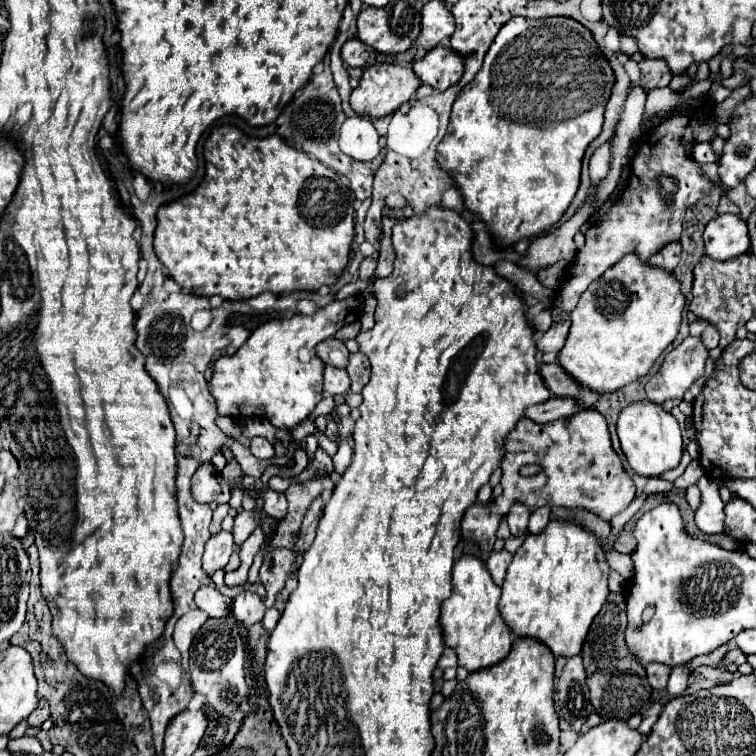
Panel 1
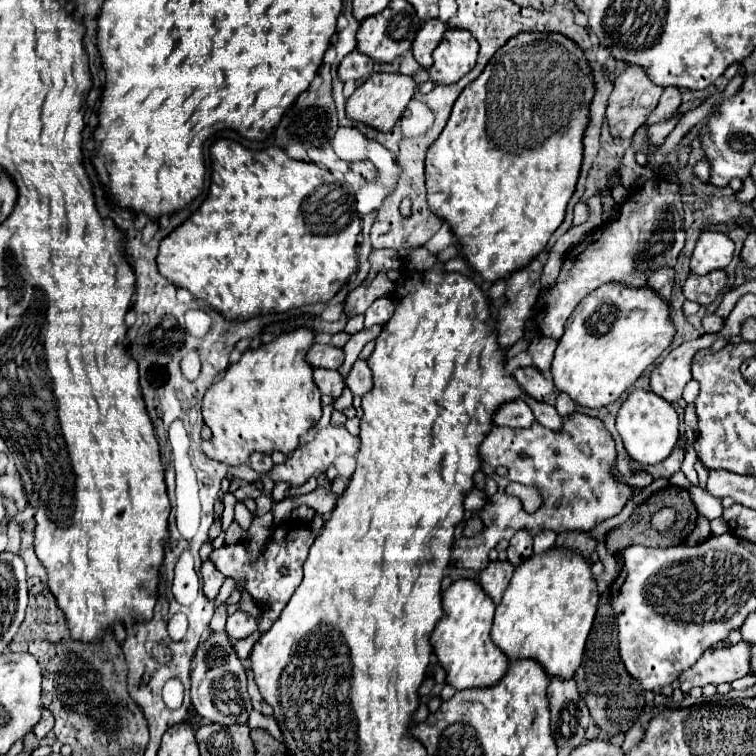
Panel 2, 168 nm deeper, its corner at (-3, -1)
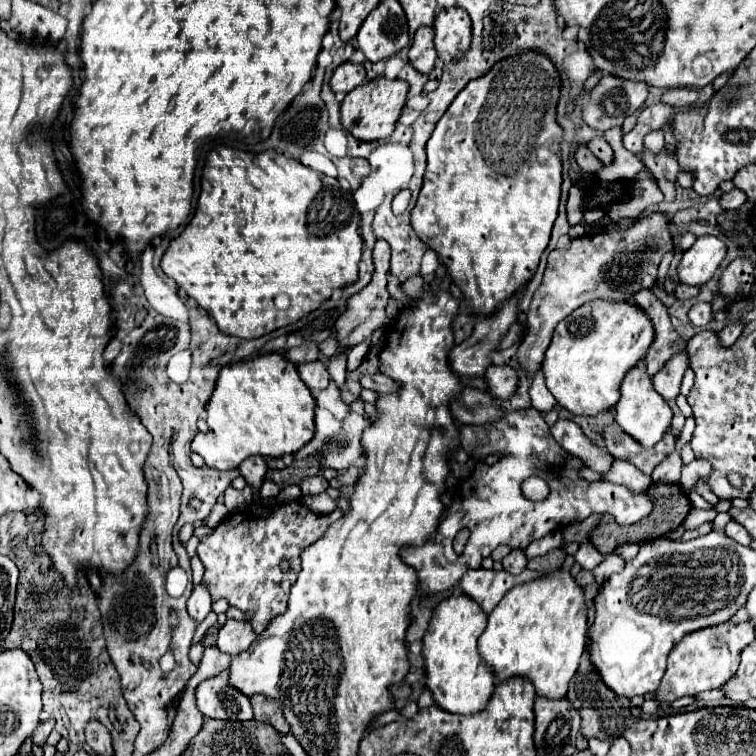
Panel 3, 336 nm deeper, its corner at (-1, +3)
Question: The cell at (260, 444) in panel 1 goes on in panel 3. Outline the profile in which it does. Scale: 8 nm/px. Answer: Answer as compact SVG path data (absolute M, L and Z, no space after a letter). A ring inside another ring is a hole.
M253 456L253 458L247 458L241 466L239 466L239 472L241 476L247 480L249 486L255 488L255 496L259 496L259 486L263 482L263 476L267 472L267 464L261 456Z

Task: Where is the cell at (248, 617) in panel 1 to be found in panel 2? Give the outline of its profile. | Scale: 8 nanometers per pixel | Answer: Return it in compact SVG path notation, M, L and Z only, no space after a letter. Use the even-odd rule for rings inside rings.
M235 612L227 618L227 628L225 632L229 632L231 640L243 640L247 636L251 636L257 630L257 620L245 612Z

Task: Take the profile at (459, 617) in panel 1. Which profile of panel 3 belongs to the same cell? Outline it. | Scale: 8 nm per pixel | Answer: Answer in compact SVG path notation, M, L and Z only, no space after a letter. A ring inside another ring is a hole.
M455 594L439 602L433 610L429 628L423 636L423 658L427 672L427 688L433 692L435 702L455 714L475 714L485 708L495 688L495 672L483 662L477 638L487 626L487 614L481 606L467 598L467 594Z

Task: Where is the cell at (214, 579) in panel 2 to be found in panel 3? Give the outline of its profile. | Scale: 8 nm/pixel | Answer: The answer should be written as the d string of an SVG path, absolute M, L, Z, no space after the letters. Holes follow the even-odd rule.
M197 584L189 602L187 602L187 610L195 620L205 620L205 616L211 612L211 594L207 590L207 584Z

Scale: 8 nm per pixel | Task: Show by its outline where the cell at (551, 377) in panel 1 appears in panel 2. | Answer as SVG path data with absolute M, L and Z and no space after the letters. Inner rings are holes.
M529 366L529 368L517 368L511 372L513 378L517 380L517 384L521 386L521 390L525 390L525 394L529 394L535 400L543 400L547 394L555 392L553 380L545 378L537 368Z

